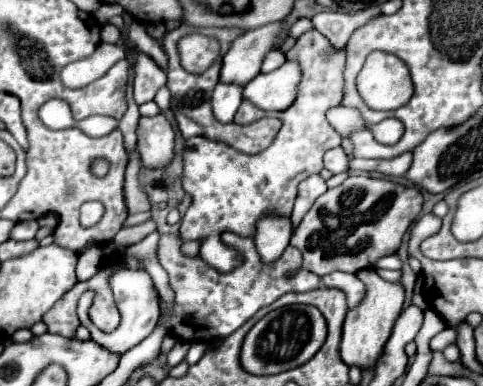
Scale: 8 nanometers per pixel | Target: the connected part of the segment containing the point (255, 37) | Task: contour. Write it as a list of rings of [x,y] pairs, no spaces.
[[[282,21],[236,37],[222,59],[220,83],[246,85],[250,79],[254,79],[260,73],[264,55],[274,49],[280,29]]]

